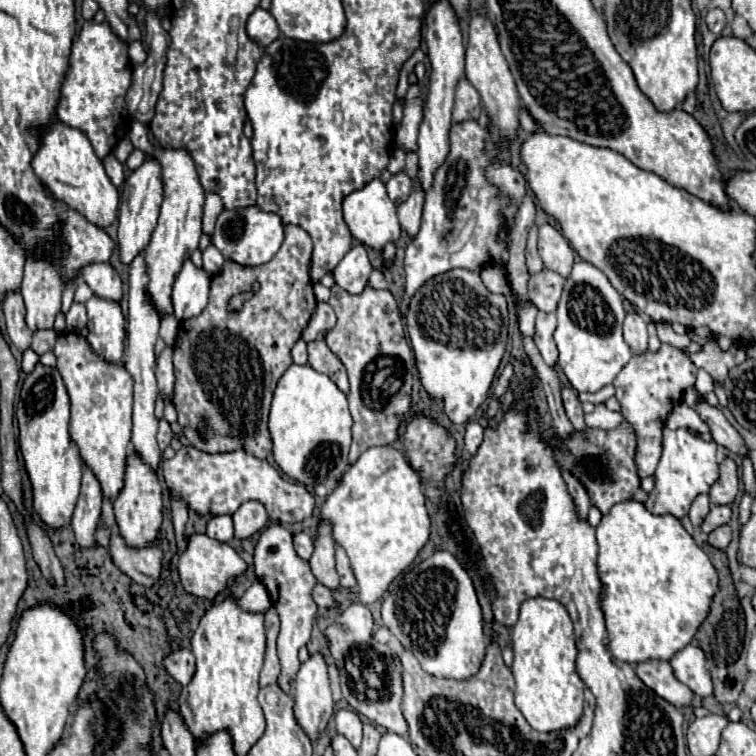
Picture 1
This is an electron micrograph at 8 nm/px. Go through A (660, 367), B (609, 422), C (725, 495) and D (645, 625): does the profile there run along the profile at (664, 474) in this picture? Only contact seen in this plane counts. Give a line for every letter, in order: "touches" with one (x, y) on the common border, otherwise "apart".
A: touches (661, 450)
B: apart
C: touches (717, 478)
D: touches (660, 514)

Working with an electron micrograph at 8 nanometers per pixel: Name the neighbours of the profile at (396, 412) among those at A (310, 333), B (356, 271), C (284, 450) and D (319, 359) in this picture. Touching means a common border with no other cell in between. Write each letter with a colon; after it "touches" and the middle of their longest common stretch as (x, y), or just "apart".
A: touches (336, 318)
B: touches (347, 292)
C: touches (351, 427)
D: touches (341, 363)

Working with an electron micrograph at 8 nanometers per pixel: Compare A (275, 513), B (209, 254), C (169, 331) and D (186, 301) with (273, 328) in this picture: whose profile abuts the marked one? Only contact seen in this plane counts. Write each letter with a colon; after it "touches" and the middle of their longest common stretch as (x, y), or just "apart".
A: touches (215, 452)
B: touches (220, 271)
C: touches (176, 334)
D: touches (205, 306)

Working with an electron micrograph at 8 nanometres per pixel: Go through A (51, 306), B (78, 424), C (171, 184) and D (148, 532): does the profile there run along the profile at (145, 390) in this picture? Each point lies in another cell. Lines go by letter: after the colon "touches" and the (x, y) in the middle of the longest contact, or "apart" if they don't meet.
A: apart
B: touches (133, 404)
C: touches (145, 289)
D: touches (143, 461)

